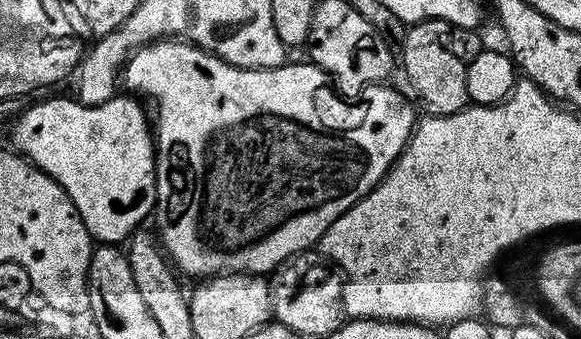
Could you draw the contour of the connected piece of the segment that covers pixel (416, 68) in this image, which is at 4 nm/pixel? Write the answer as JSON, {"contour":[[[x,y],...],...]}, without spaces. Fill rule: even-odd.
{"contour":[[[418,21],[409,24],[404,35],[404,77],[416,92],[415,100],[420,100],[433,117],[454,115],[470,104],[466,91],[468,66],[462,63],[462,59],[454,59],[448,50],[449,32],[450,26],[446,21]]]}

